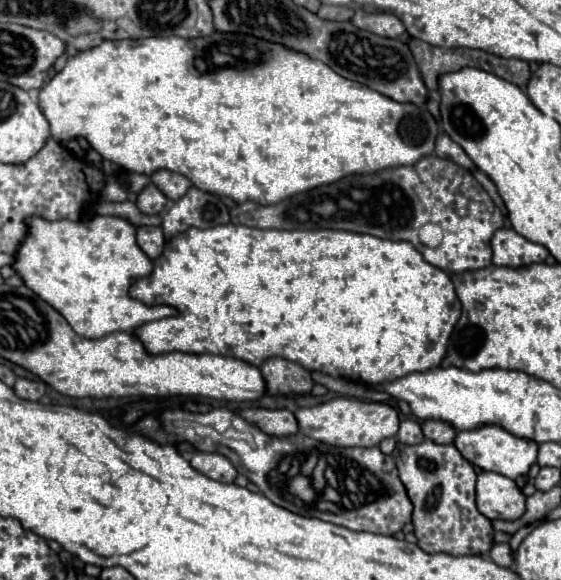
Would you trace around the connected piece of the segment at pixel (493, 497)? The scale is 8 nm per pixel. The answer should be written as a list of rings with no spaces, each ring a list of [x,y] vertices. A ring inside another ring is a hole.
[[[480,472],[476,478],[476,508],[490,520],[516,520],[526,510],[526,496],[514,480]]]

